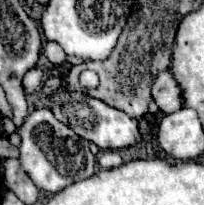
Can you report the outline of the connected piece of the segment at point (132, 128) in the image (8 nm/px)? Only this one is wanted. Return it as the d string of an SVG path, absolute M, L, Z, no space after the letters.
M50 78L46 80L42 94L50 98L52 102L52 112L56 114L56 118L64 124L68 124L80 138L94 142L98 148L102 150L118 150L118 148L128 148L128 146L136 146L140 140L140 132L138 132L138 122L132 120L130 116L126 116L124 112L106 106L100 100L94 100L86 94L74 94L64 90L62 80L60 78Z

